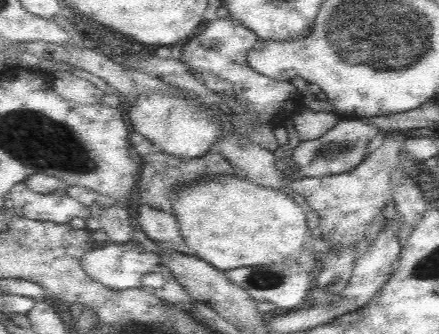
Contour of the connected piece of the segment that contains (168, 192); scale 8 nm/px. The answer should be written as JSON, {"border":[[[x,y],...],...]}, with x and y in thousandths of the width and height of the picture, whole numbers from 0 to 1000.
{"border":[[[478,449],[467,467],[440,470],[433,476],[378,464],[374,455],[346,461],[317,479],[317,500],[323,503],[310,554],[319,560],[321,611],[335,611],[346,623],[369,626],[374,635],[392,635],[392,581],[405,557],[428,551],[433,539],[460,536],[469,527],[494,527],[510,521],[535,521],[524,503],[524,485],[506,461]]]}

